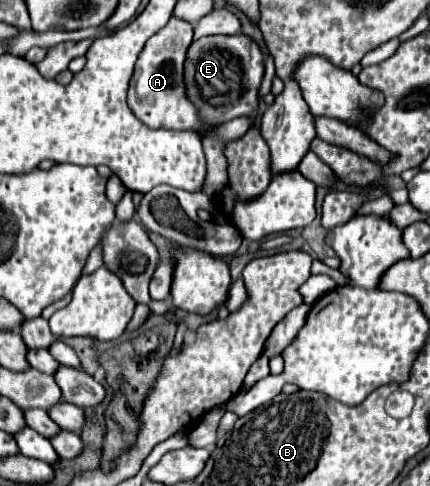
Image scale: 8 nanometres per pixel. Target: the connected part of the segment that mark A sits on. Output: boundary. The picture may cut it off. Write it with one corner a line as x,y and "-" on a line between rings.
170,18
170,22
146,42
144,50
138,56
136,70
128,88
128,106
134,112
134,116
148,128
194,130
194,132
198,130
198,134
206,138
212,132
212,126
202,124
198,110
186,96
184,60
190,44
192,44
192,26
178,18

